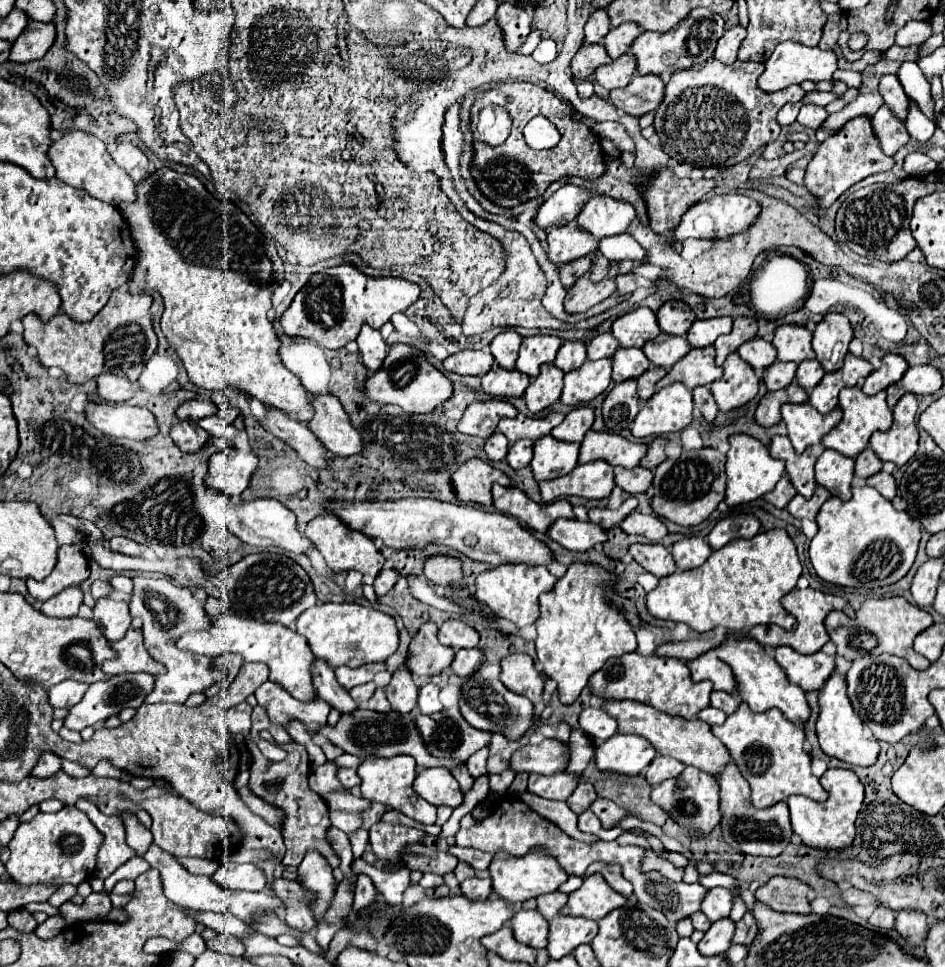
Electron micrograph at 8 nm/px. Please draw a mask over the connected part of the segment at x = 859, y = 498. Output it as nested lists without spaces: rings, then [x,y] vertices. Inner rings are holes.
[[[853,487],[853,497],[841,501],[827,499],[817,515],[819,533],[811,539],[809,559],[815,573],[833,585],[875,589],[897,583],[907,575],[911,565],[901,565],[901,557],[915,557],[921,531],[905,511],[895,511],[891,501],[881,497],[873,487]]]

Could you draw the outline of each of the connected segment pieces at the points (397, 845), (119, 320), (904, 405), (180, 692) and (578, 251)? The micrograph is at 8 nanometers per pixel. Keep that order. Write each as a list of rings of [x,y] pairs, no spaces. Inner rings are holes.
[[[377,821],[369,829],[369,841],[375,855],[387,861],[393,869],[395,869],[395,863],[401,861],[401,851],[411,843],[421,843],[423,837],[425,833],[419,829],[405,827],[405,825],[391,825],[385,821]]]
[[[115,289],[111,293],[109,303],[95,315],[95,319],[91,323],[75,323],[65,313],[59,313],[49,323],[41,323],[35,315],[27,315],[23,319],[23,325],[25,325],[23,337],[25,337],[27,345],[33,345],[37,349],[39,363],[47,369],[59,367],[69,383],[83,385],[85,381],[89,381],[89,379],[93,379],[101,373],[111,373],[111,375],[127,377],[129,381],[135,381],[135,379],[139,379],[143,365],[151,359],[151,355],[157,349],[157,335],[155,335],[153,325],[151,325],[151,315],[147,313],[149,307],[151,307],[149,295],[145,295],[145,293],[143,295],[131,295],[129,291]]]
[[[907,393],[893,407],[893,425],[887,433],[873,433],[869,445],[881,461],[891,461],[897,467],[905,465],[917,453],[919,429],[915,425],[917,397]]]
[[[135,577],[133,579],[135,589],[129,603],[131,617],[143,619],[143,635],[145,635],[145,647],[149,655],[165,665],[165,675],[155,677],[155,691],[145,697],[145,703],[185,703],[189,695],[193,693],[205,693],[213,683],[219,683],[225,679],[225,673],[221,669],[215,669],[213,657],[195,655],[189,651],[177,649],[175,641],[189,631],[209,629],[209,617],[205,613],[205,603],[197,601],[187,587],[179,587],[171,583],[169,579],[147,579],[147,577]]]
[[[575,223],[563,225],[559,229],[547,229],[547,245],[547,259],[555,265],[593,255],[599,249],[599,241],[595,241],[593,235],[581,231]]]

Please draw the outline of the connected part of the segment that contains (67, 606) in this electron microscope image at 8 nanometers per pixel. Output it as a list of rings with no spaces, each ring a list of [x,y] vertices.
[[[69,587],[63,593],[57,593],[55,597],[47,599],[41,607],[41,611],[49,617],[75,617],[79,607],[83,603],[83,593],[79,587]]]

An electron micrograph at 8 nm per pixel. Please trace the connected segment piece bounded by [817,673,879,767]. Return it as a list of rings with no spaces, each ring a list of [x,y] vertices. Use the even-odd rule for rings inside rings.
[[[833,673],[827,679],[827,683],[823,685],[819,705],[821,705],[821,713],[819,713],[819,719],[817,719],[817,737],[819,737],[821,749],[829,757],[835,757],[835,759],[845,761],[849,765],[871,767],[879,757],[879,745],[877,742],[863,739],[863,723],[861,723],[859,715],[851,707],[851,701],[847,697],[845,681],[837,673]]]

